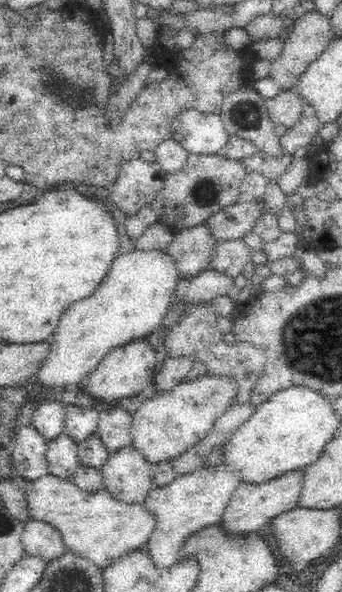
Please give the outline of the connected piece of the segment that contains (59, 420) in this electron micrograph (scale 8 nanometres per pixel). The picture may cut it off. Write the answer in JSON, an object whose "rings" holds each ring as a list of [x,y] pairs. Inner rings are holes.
{"rings":[[[42,401],[36,411],[33,413],[33,419],[31,426],[37,429],[37,432],[45,439],[48,443],[54,441],[58,435],[65,433],[65,408],[63,406],[64,402],[60,401]]]}

